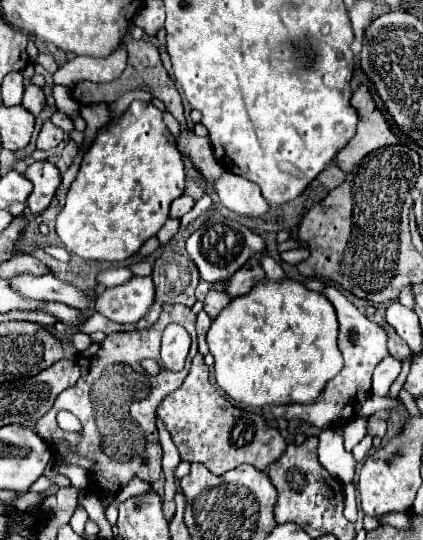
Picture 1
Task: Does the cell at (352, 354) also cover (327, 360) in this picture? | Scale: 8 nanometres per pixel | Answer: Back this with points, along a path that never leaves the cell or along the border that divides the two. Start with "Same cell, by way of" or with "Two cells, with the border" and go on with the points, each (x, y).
Two cells, with the border (264, 408), (268, 405), (313, 403), (322, 395), (325, 386), (343, 369), (344, 360), (338, 348), (337, 313), (331, 301), (323, 296), (322, 291)

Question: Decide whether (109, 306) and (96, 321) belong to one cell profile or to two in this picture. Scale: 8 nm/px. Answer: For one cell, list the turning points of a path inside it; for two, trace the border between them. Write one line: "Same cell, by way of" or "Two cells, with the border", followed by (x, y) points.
Two cells, with the border (92, 311), (98, 312), (99, 314), (102, 314), (105, 318), (108, 318), (109, 320), (112, 320), (113, 322), (119, 324), (134, 325)

